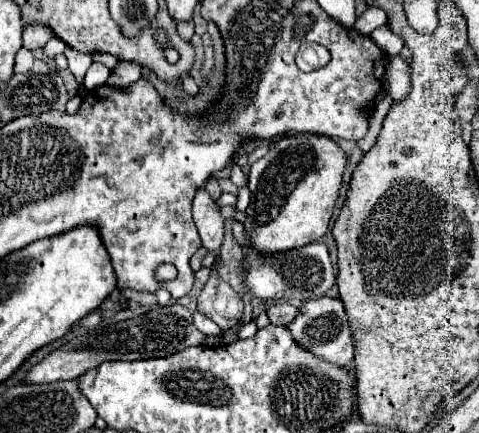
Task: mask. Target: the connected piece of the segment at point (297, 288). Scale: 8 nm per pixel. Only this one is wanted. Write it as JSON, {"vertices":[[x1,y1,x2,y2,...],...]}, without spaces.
{"vertices":[[323,243,305,245,301,249,293,249,293,253,281,253,281,257,257,257,257,253,245,251,245,261,251,265,251,269,245,271,245,283,259,299,307,301,325,295,335,285,335,271]]}

